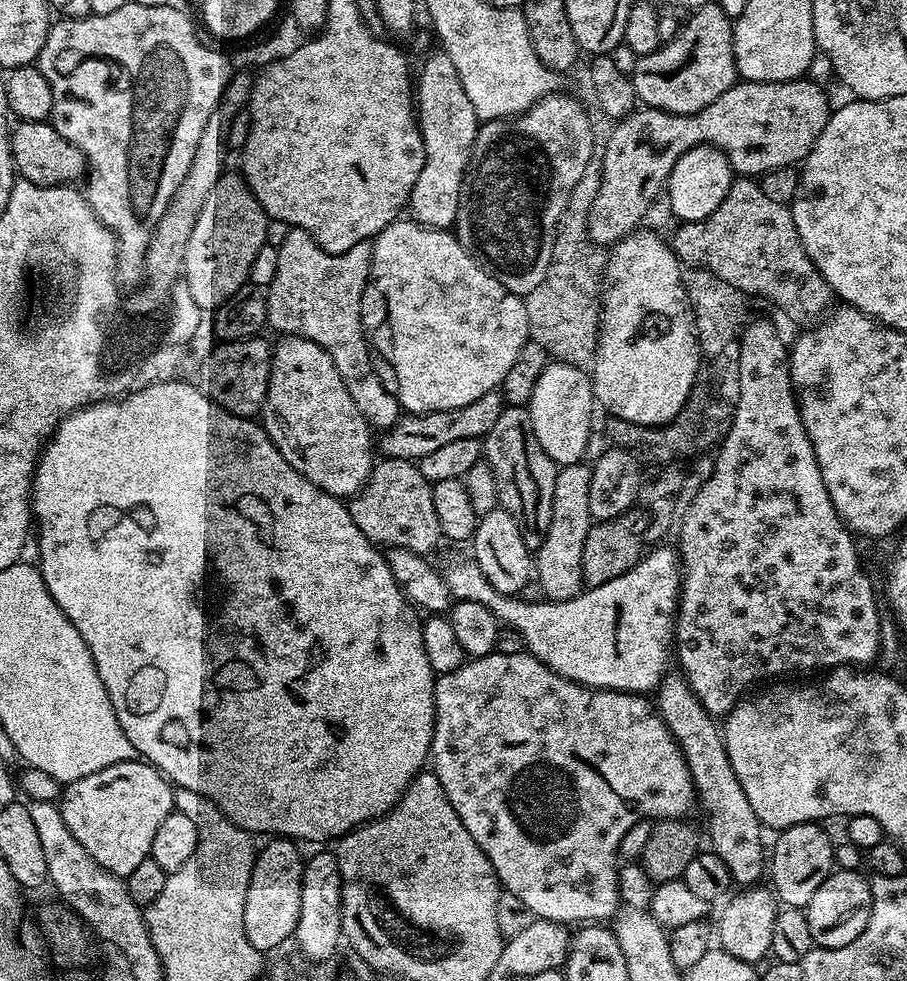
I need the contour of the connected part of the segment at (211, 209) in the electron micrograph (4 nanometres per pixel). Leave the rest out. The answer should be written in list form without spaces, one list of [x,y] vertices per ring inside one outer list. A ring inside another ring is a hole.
[[[221,175],[206,202],[202,202],[198,222],[194,222],[194,230],[190,230],[190,242],[186,242],[182,283],[190,286],[194,302],[205,310],[220,308],[230,294],[249,283],[250,265],[266,244],[270,218],[245,184],[243,175],[228,175]]]

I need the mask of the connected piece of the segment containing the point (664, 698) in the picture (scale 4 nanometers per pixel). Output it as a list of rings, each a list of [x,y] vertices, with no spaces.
[[[682,674],[665,675],[660,687],[654,692],[654,707],[664,719],[664,725],[676,739],[676,745],[684,753],[684,760],[692,774],[692,784],[696,789],[699,807],[704,807],[708,815],[708,836],[712,839],[711,851],[726,862],[733,881],[740,886],[752,886],[760,875],[766,872],[766,844],[760,837],[762,825],[758,814],[746,799],[746,790],[742,790],[742,782],[738,782],[738,774],[734,774],[734,766],[730,766],[728,752],[724,748],[724,738],[717,717],[712,716],[698,702],[692,693],[688,679]]]

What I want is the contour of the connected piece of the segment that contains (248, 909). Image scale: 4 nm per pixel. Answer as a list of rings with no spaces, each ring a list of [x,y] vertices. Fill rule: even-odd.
[[[274,838],[257,851],[247,888],[243,929],[246,938],[260,953],[287,943],[296,932],[302,906],[304,860],[300,858],[297,843],[288,838]]]

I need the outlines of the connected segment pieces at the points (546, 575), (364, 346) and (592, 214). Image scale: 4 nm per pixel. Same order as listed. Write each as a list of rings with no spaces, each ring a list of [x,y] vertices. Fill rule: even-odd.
[[[587,463],[563,465],[554,478],[554,502],[550,514],[550,530],[540,548],[534,552],[534,576],[540,580],[549,600],[569,600],[585,587],[582,574],[582,546],[593,526],[590,514],[590,474]]]
[[[292,228],[286,234],[286,240],[282,242],[278,248],[278,274],[274,274],[274,282],[270,282],[266,289],[268,298],[268,323],[269,329],[273,328],[276,334],[286,336],[301,336],[310,342],[314,342],[318,346],[322,346],[322,350],[326,350],[326,354],[330,354],[330,358],[334,358],[334,366],[338,366],[338,374],[342,374],[342,382],[346,382],[346,390],[350,390],[350,398],[354,398],[354,406],[358,406],[358,410],[362,410],[362,414],[368,419],[369,425],[373,429],[383,430],[392,428],[396,425],[396,421],[402,415],[400,401],[396,399],[396,393],[391,387],[388,388],[380,381],[380,376],[376,373],[376,368],[372,365],[372,356],[368,353],[368,340],[364,337],[364,287],[369,287],[370,277],[372,275],[372,246],[369,241],[363,240],[358,242],[358,246],[354,246],[348,252],[327,252],[322,250],[311,238],[306,238],[305,232],[301,228]]]
[[[807,78],[786,82],[746,80],[733,84],[730,90],[726,90],[726,94],[722,94],[722,98],[714,98],[710,106],[694,114],[675,116],[657,108],[640,106],[627,116],[617,119],[603,141],[604,157],[599,157],[598,160],[601,182],[589,210],[588,239],[597,246],[611,246],[622,237],[637,231],[643,225],[648,209],[661,199],[668,175],[674,170],[678,158],[682,158],[686,150],[697,148],[699,144],[708,144],[719,150],[728,159],[733,173],[740,178],[759,178],[771,168],[799,165],[828,121],[830,107],[828,108],[828,96],[824,91],[821,85]]]

